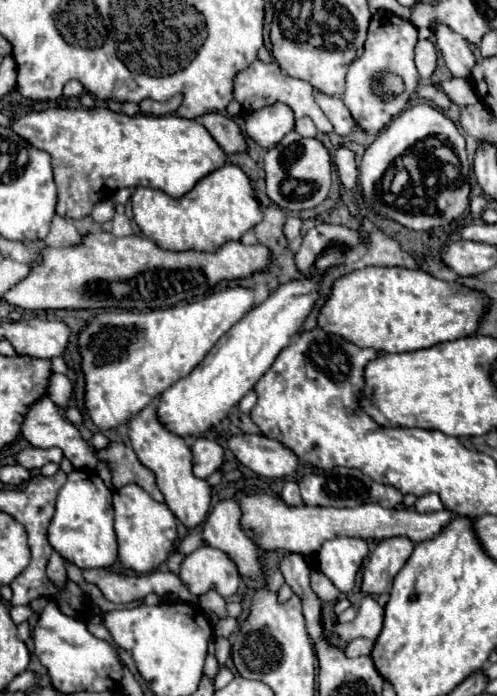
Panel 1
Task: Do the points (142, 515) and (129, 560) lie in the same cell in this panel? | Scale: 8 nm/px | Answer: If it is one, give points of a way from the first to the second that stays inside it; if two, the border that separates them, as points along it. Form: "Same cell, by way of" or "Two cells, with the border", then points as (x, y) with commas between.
Same cell, by way of (144, 540)

